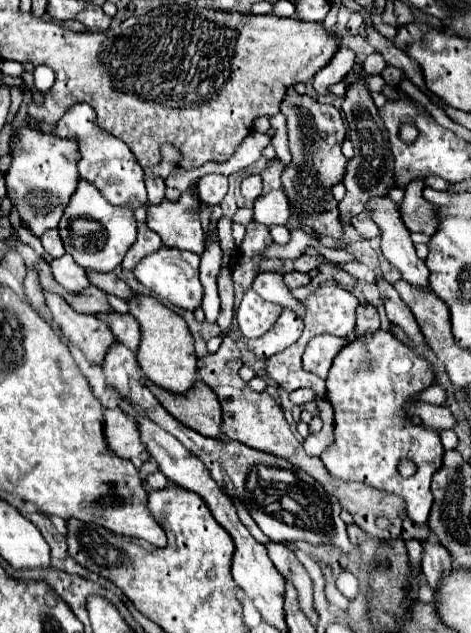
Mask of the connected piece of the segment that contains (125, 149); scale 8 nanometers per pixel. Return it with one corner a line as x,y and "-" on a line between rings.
79,102
79,104
71,106
67,110
67,114
57,122
55,134
61,138
77,138
79,140
81,178
85,178
89,184
97,186
97,190
103,194
103,198
109,204
127,206
133,210
147,204
143,168
139,166
137,158
133,158
133,152
129,150
129,146
125,146
125,142
109,136
95,124
95,110
89,104

